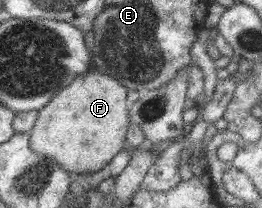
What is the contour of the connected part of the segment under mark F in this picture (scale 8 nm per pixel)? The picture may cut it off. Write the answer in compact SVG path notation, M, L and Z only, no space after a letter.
M99 71L75 78L65 92L60 92L53 103L40 110L31 144L37 153L48 156L69 171L77 174L97 172L126 147L130 126L128 89L112 76Z

